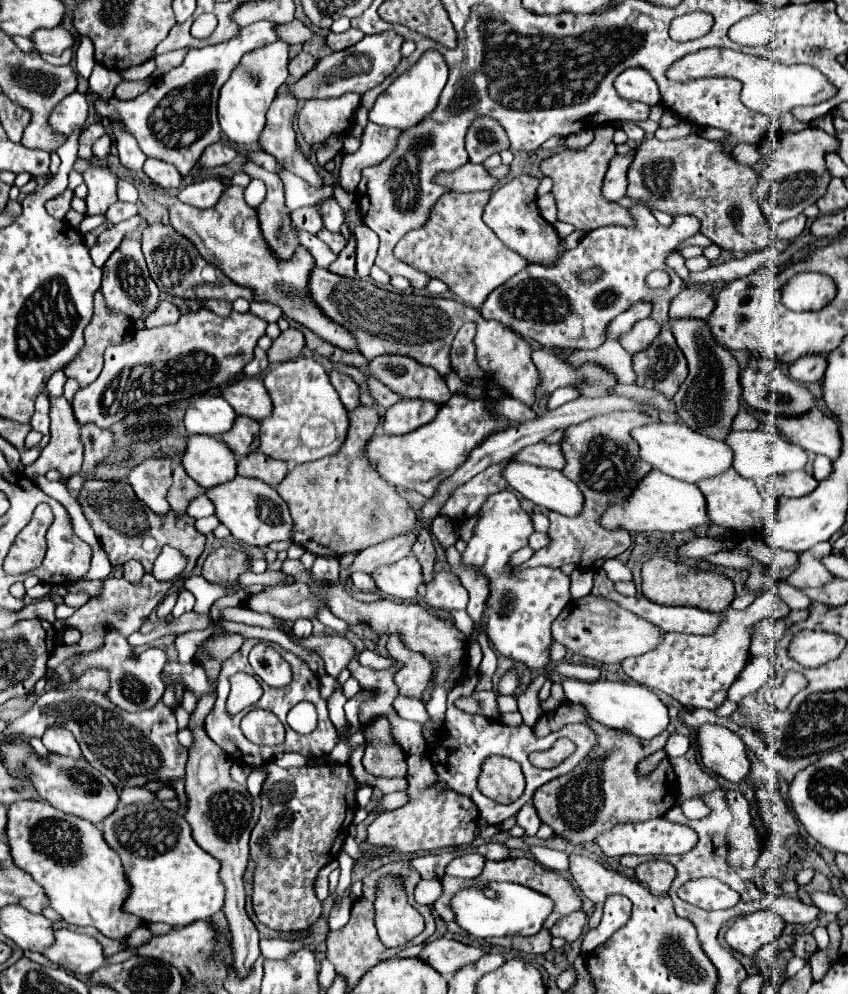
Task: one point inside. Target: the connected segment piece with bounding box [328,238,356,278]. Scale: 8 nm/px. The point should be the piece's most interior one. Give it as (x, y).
(344, 266)

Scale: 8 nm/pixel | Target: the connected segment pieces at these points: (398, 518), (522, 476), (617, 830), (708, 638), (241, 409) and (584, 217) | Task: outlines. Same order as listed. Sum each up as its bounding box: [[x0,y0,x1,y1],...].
[[276,404,414,558],[502,460,582,516],[596,818,696,858],[622,592,790,710],[222,378,272,420],[540,126,636,232]]

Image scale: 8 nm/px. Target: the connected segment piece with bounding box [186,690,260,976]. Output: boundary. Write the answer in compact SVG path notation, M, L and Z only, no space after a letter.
M214 690L198 696L196 710L190 714L190 722L188 722L188 730L194 736L194 744L190 748L190 758L186 764L186 792L190 798L186 820L192 828L192 836L198 842L198 846L220 862L220 880L226 890L224 914L232 930L236 968L240 976L244 976L246 970L260 956L258 930L244 910L244 882L242 882L244 870L248 866L248 838L258 822L260 802L248 792L246 786L240 786L230 778L232 758L220 746L216 746L204 730L204 718L212 710L214 700L216 700Z

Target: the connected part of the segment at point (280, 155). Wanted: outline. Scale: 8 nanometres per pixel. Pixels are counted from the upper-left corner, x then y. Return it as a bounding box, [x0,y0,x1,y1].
[258,84,324,188]

